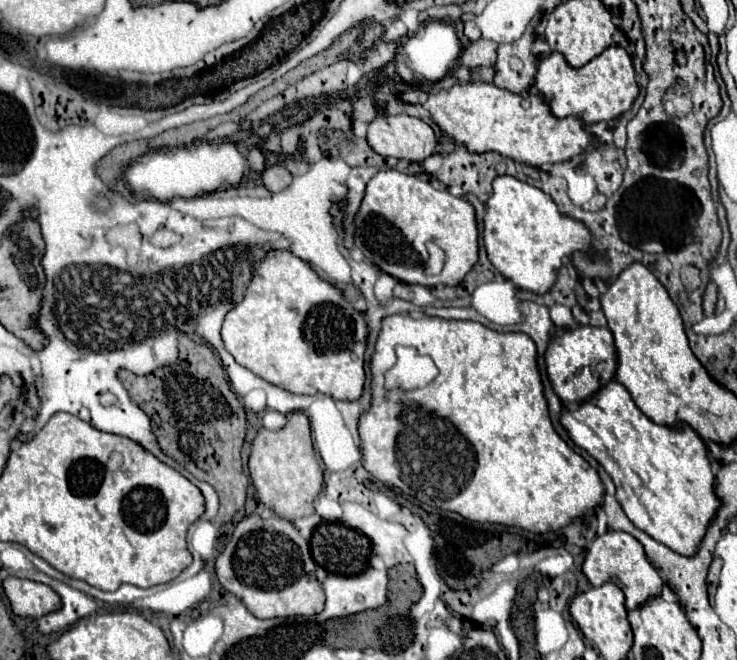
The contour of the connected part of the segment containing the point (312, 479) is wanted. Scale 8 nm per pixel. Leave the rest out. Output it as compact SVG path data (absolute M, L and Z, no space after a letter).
M293 412L287 418L287 426L277 432L259 430L249 456L249 472L259 500L277 516L295 522L315 512L313 502L323 490L323 472L317 464L307 416L303 412Z

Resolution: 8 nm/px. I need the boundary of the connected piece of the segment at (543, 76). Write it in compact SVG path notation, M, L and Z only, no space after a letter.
M609 46L601 56L593 58L581 68L567 64L561 52L551 52L545 60L541 60L535 74L535 84L539 92L549 98L549 106L555 116L579 116L585 124L619 118L639 96L631 54L621 46Z

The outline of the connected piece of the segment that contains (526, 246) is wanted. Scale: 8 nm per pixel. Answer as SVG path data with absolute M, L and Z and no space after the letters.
M499 176L493 182L493 192L487 200L483 242L491 264L503 276L521 290L535 294L547 294L555 286L565 256L573 252L583 252L591 260L603 256L587 248L591 244L591 232L587 232L581 220L571 220L571 216L559 212L551 196L513 176Z

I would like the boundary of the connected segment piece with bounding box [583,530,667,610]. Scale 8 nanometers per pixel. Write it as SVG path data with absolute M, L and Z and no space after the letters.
M609 530L607 534L597 536L593 540L593 544L587 548L587 556L585 556L585 562L583 562L583 572L593 586L615 582L625 594L627 610L641 608L647 600L651 600L655 596L661 596L663 586L667 584L661 578L659 570L647 560L639 540L635 540L627 532L615 532L615 530Z

